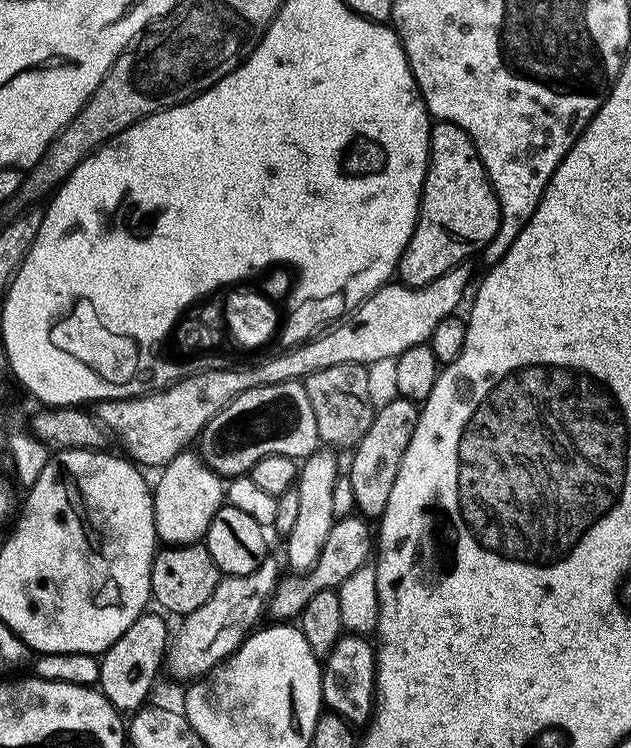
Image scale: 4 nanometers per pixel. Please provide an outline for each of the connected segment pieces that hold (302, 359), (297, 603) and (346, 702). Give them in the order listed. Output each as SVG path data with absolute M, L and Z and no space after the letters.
M461 266L453 268L442 278L438 278L434 283L428 284L424 288L409 288L403 282L389 283L359 305L353 311L356 313L349 320L342 321L333 332L328 332L325 336L320 336L317 340L302 345L301 348L292 348L289 352L284 352L281 356L266 361L265 364L254 365L253 368L228 368L225 372L211 372L211 370L197 372L185 376L183 380L179 380L171 388L147 396L138 396L135 400L108 400L95 409L94 416L113 437L116 435L120 439L121 446L133 456L129 457L137 465L143 466L145 469L163 470L170 462L174 462L174 458L189 451L199 441L207 428L207 424L212 419L218 418L231 403L235 402L240 395L246 394L247 391L258 387L285 384L291 380L303 382L308 379L310 374L314 374L318 370L326 370L330 366L342 366L343 364L373 366L372 364L380 364L383 360L396 362L408 350L427 345L438 326L460 312L460 303L463 302L464 295L468 292L468 283L471 280L471 270L468 269L468 266Z
M356 514L345 520L337 520L334 530L330 530L330 538L326 538L326 546L315 566L306 573L288 574L280 580L270 603L270 616L271 612L273 616L271 619L276 622L295 621L319 592L339 589L340 585L346 582L346 578L358 574L358 570L369 567L373 556L373 525Z
M348 634L340 640L324 664L323 698L325 707L342 717L350 725L365 727L375 712L377 666L379 664L375 645L360 634Z

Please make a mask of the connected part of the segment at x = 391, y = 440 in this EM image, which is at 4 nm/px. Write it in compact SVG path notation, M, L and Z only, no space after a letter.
M395 398L383 409L377 411L370 430L366 430L366 438L354 450L356 456L352 460L350 479L354 486L354 498L357 509L369 521L381 519L390 506L390 494L394 494L394 482L398 482L398 470L402 470L402 462L406 458L406 450L410 450L410 442L414 438L414 430L418 430L421 405L412 400Z

